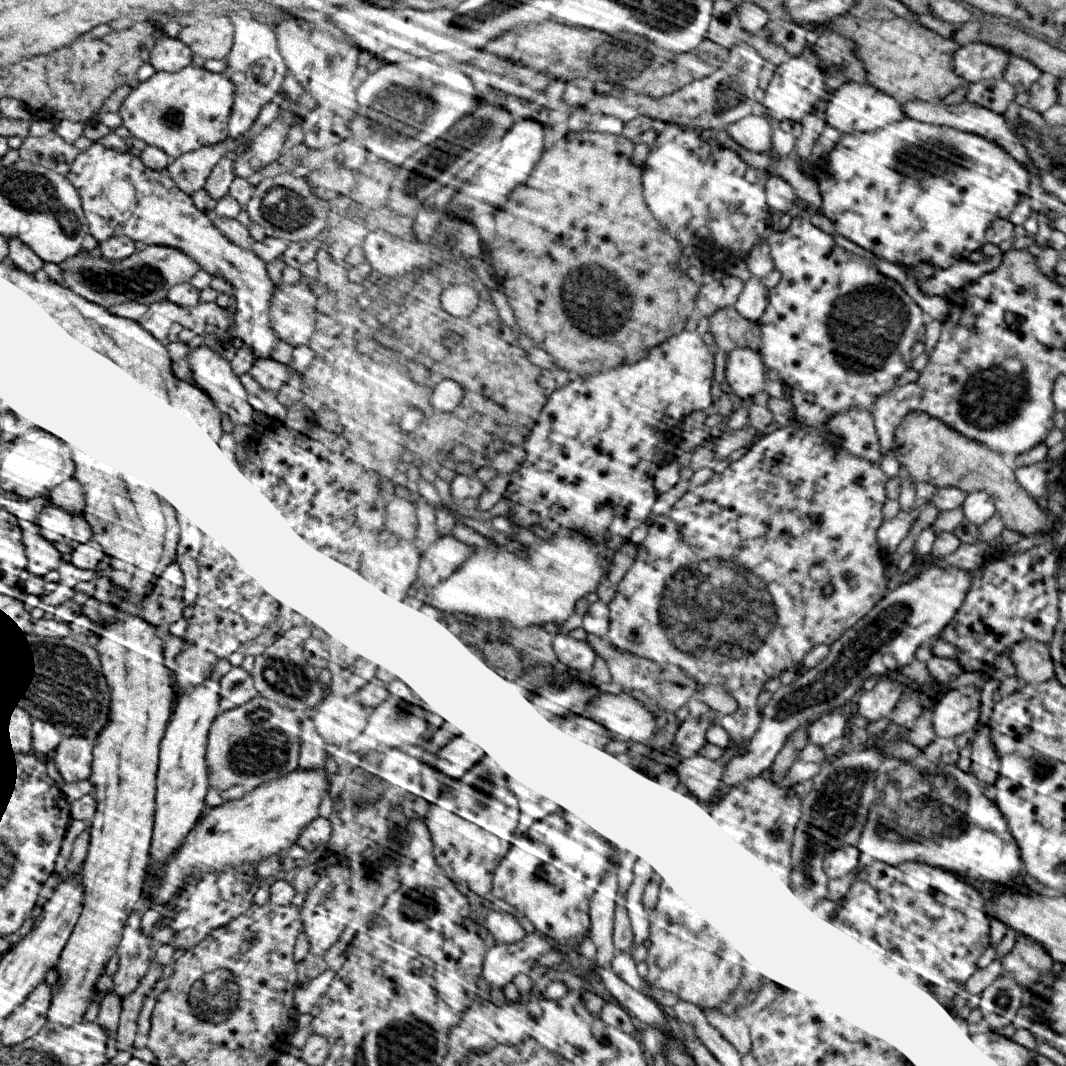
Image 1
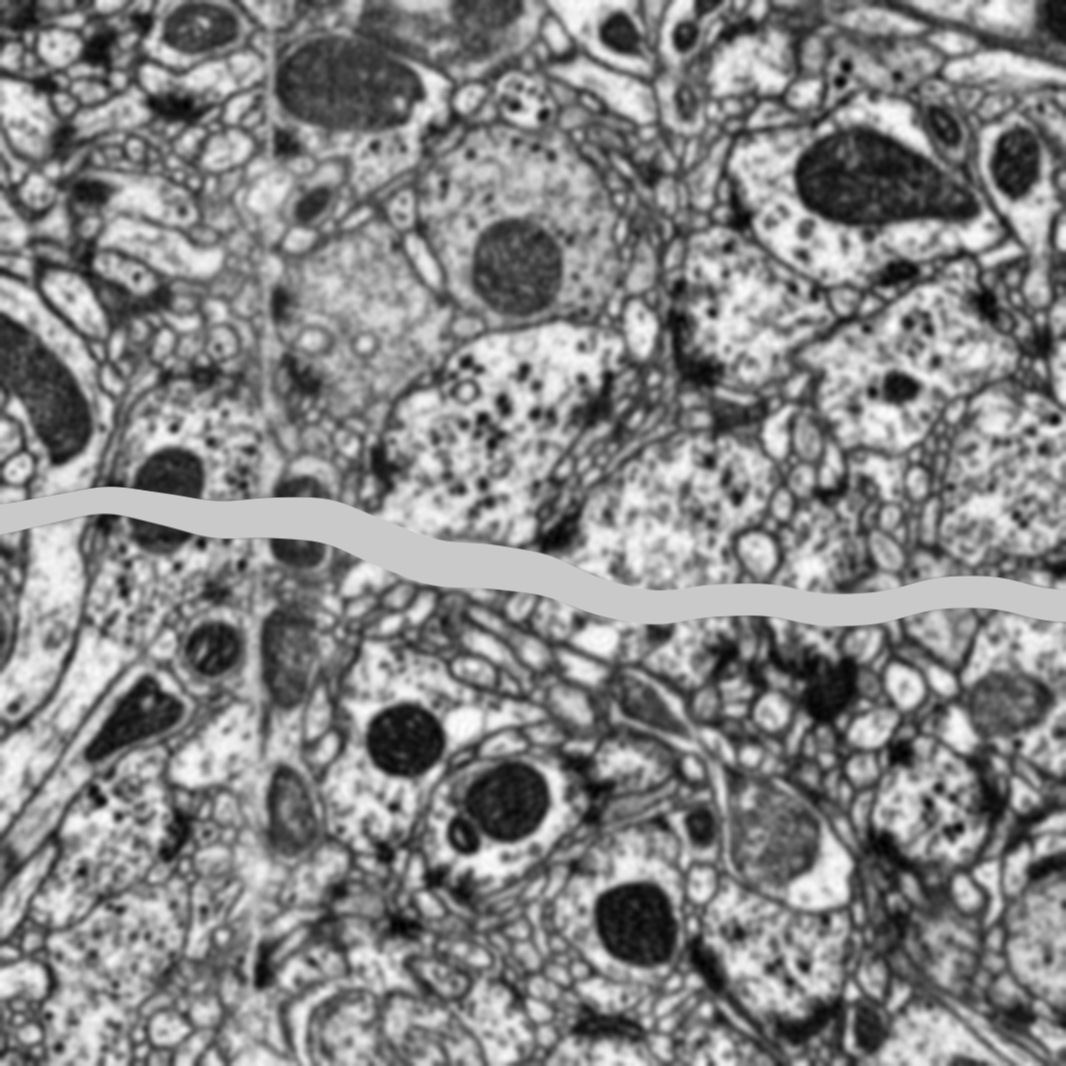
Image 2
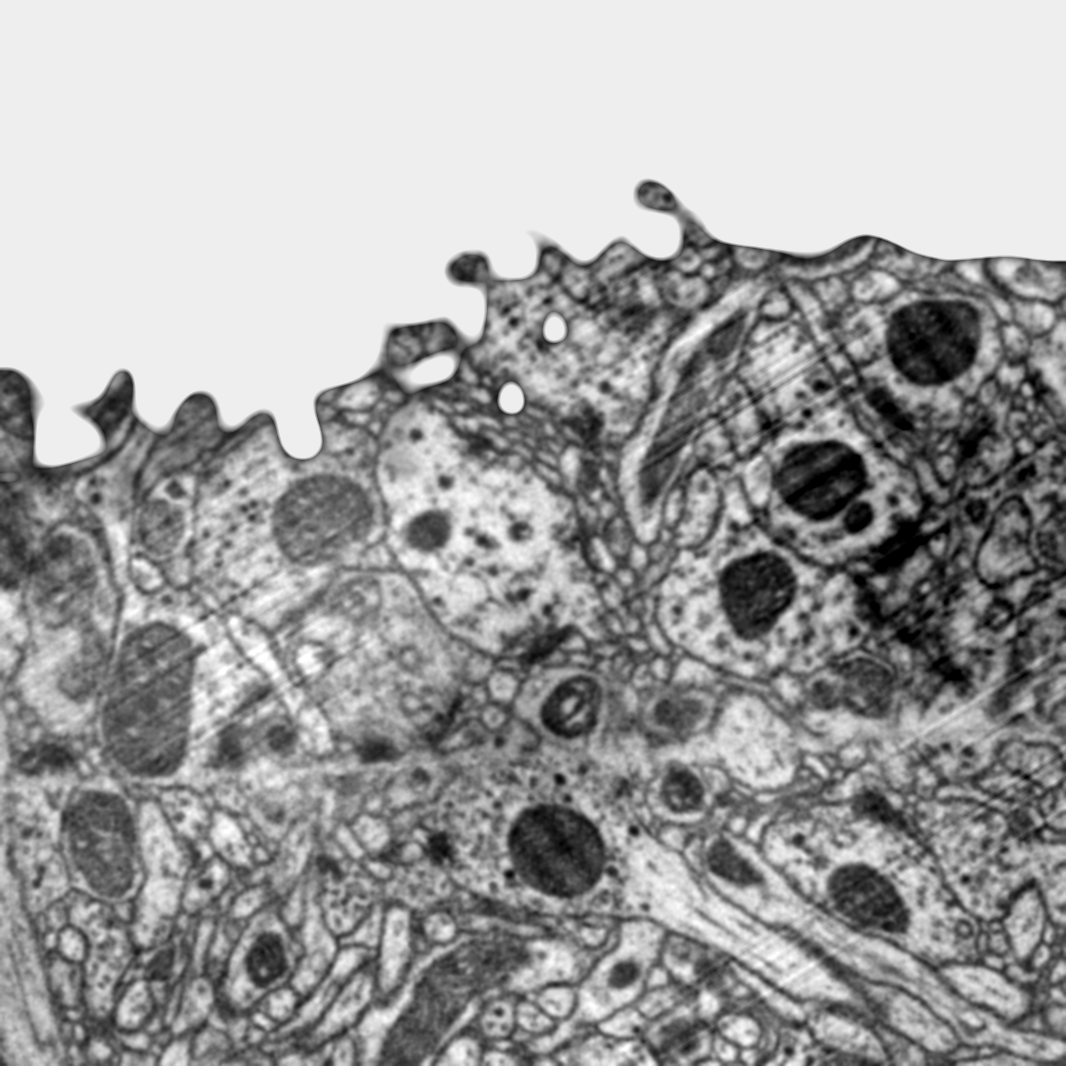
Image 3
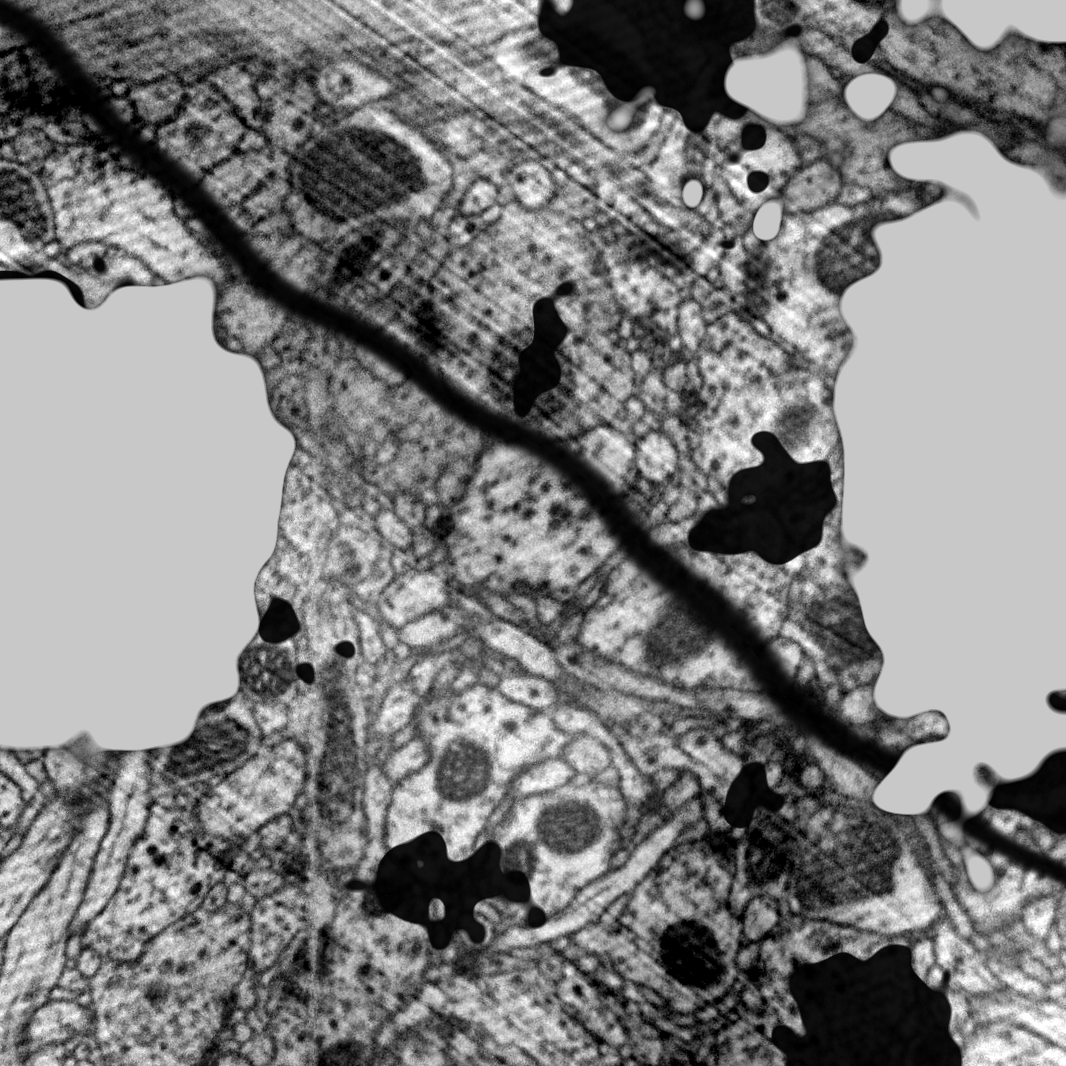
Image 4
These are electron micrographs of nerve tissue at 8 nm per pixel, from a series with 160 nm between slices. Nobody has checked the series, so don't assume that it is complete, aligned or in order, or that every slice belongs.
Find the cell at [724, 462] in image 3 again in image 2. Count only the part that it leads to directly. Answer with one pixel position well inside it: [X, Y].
[571, 703]

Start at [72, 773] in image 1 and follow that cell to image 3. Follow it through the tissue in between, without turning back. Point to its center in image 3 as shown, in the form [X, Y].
[743, 1030]

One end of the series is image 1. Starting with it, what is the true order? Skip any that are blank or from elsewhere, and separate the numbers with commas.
1, 4, 2, 3

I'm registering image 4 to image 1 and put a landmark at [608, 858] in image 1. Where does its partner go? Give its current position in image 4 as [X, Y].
[582, 850]

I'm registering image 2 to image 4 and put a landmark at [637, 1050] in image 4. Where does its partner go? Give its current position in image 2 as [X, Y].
[573, 1016]

